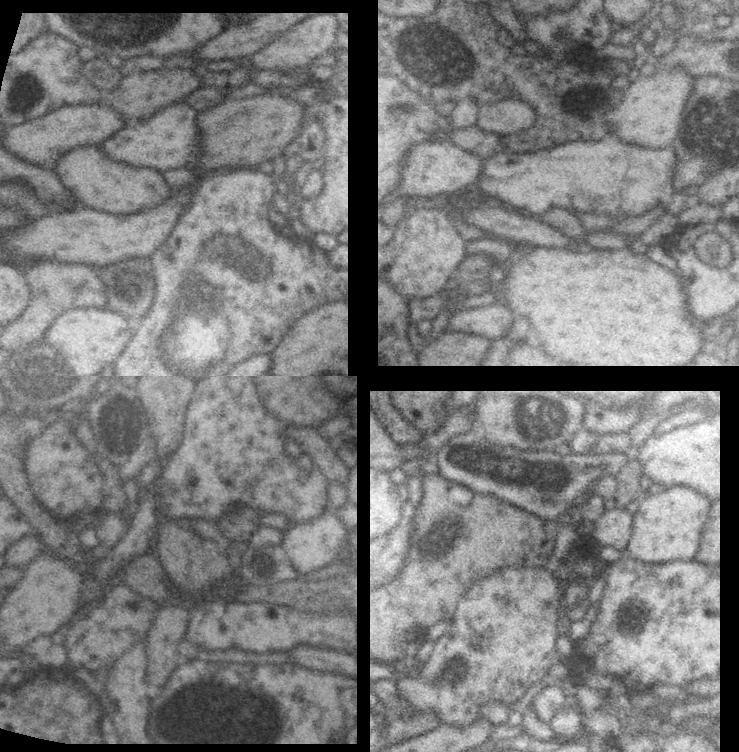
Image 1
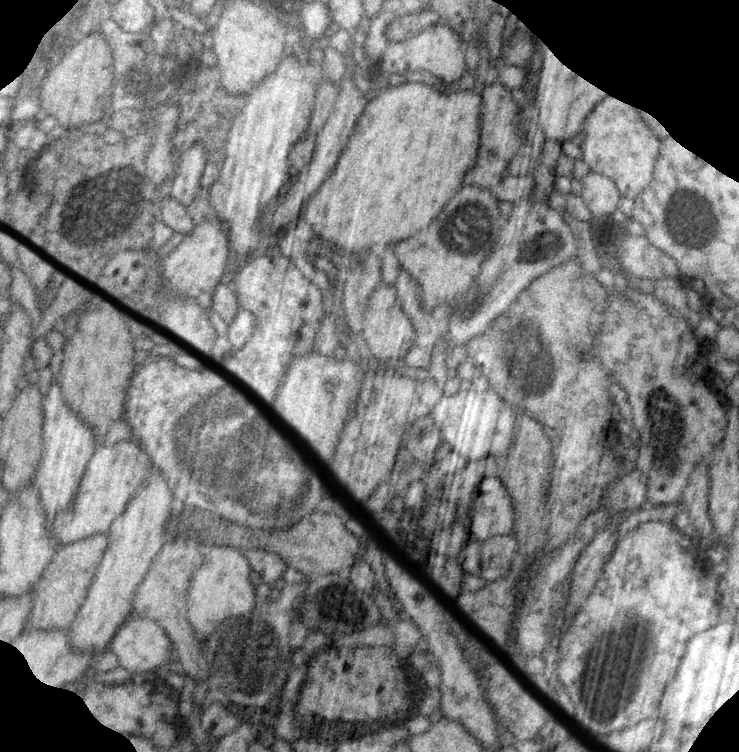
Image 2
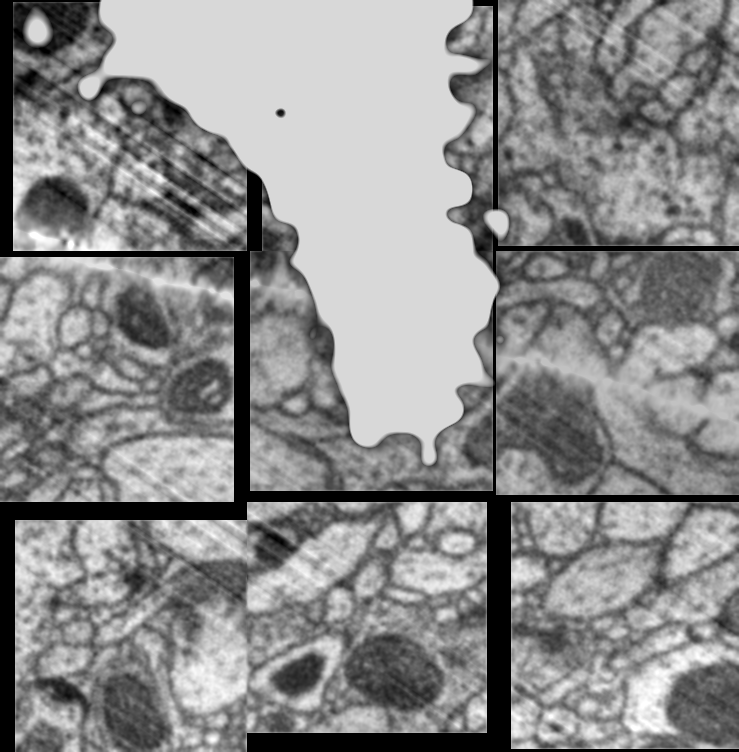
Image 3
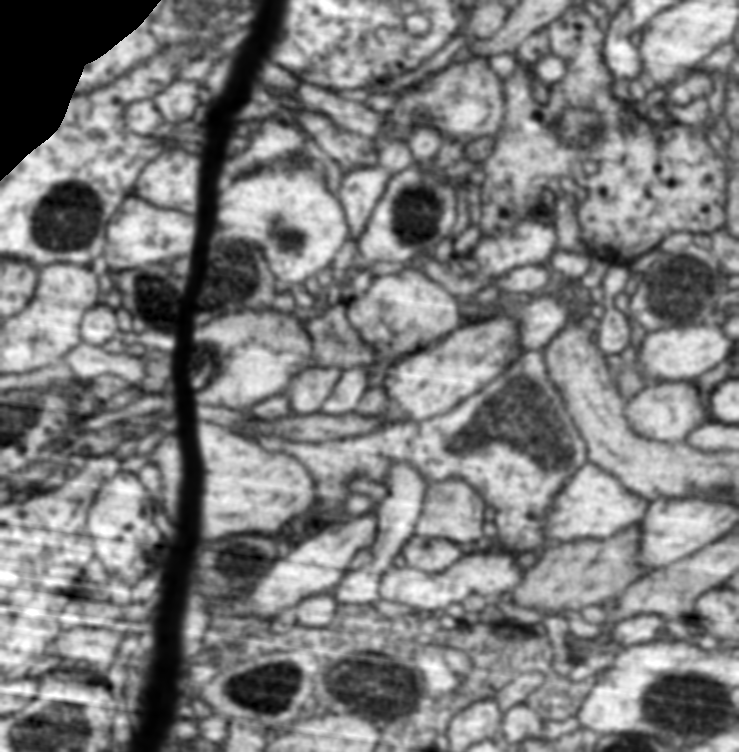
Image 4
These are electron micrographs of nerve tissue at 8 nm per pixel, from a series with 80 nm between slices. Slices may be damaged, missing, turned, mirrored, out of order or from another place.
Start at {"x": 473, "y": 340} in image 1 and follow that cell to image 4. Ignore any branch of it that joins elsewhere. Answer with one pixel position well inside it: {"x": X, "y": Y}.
{"x": 308, "y": 390}

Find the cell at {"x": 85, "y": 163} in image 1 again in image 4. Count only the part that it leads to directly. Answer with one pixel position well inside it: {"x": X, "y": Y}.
{"x": 595, "y": 505}

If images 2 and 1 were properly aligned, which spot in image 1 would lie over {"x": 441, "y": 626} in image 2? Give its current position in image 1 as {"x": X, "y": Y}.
{"x": 142, "y": 531}

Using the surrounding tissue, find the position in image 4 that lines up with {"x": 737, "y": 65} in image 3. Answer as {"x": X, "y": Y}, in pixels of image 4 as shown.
{"x": 736, "y": 72}

